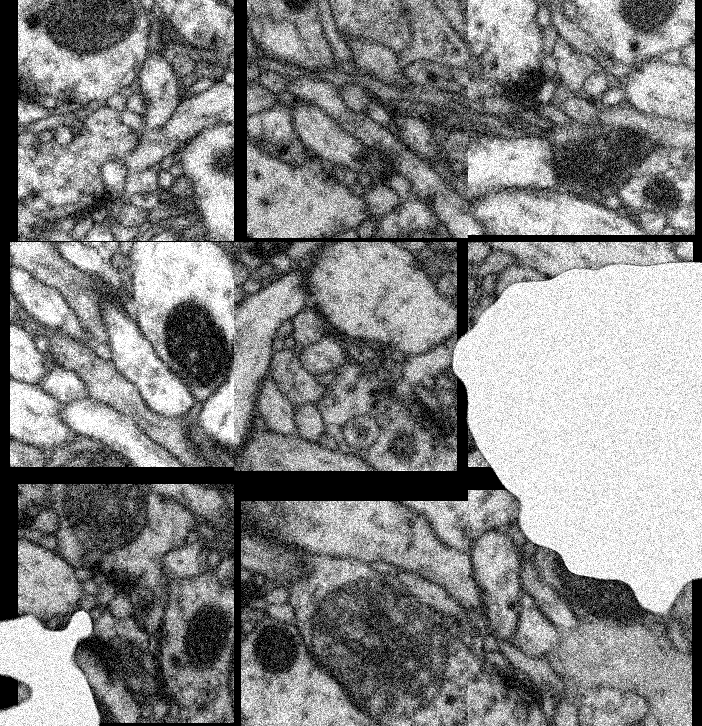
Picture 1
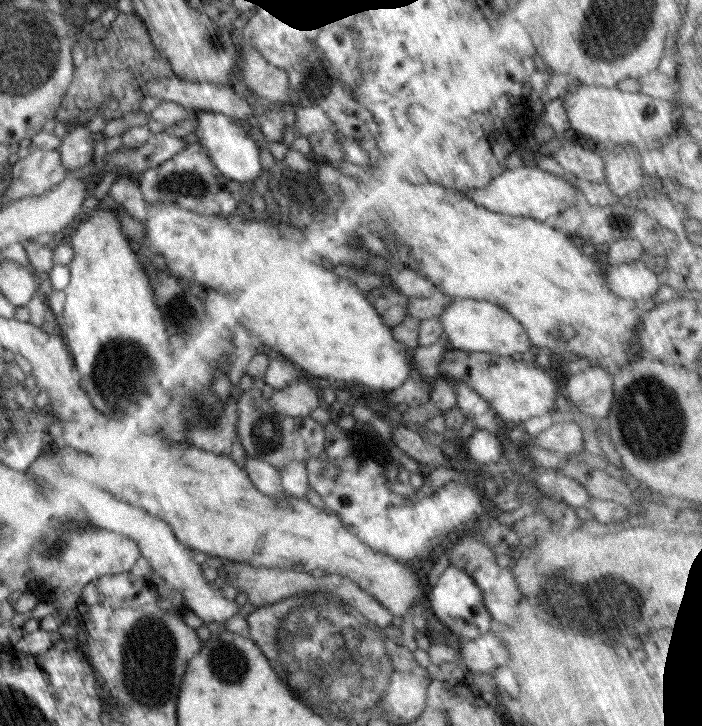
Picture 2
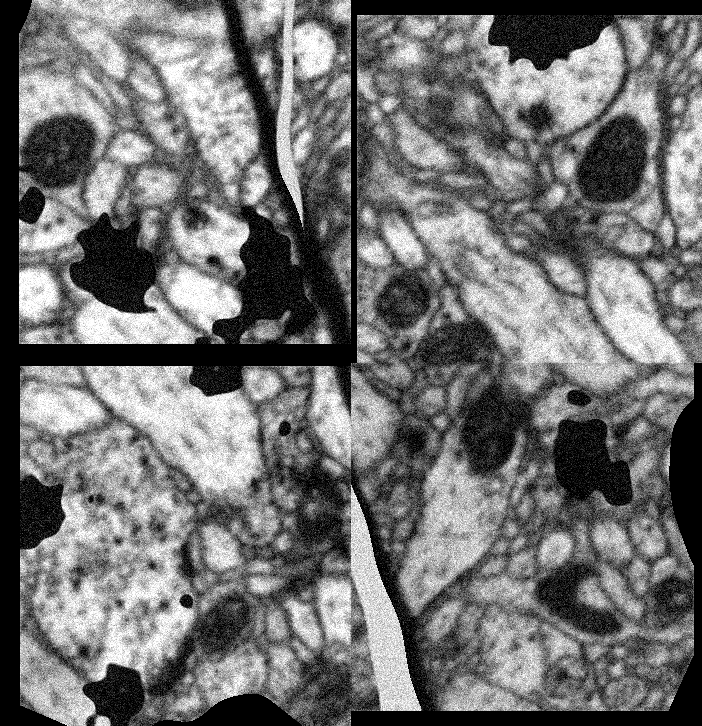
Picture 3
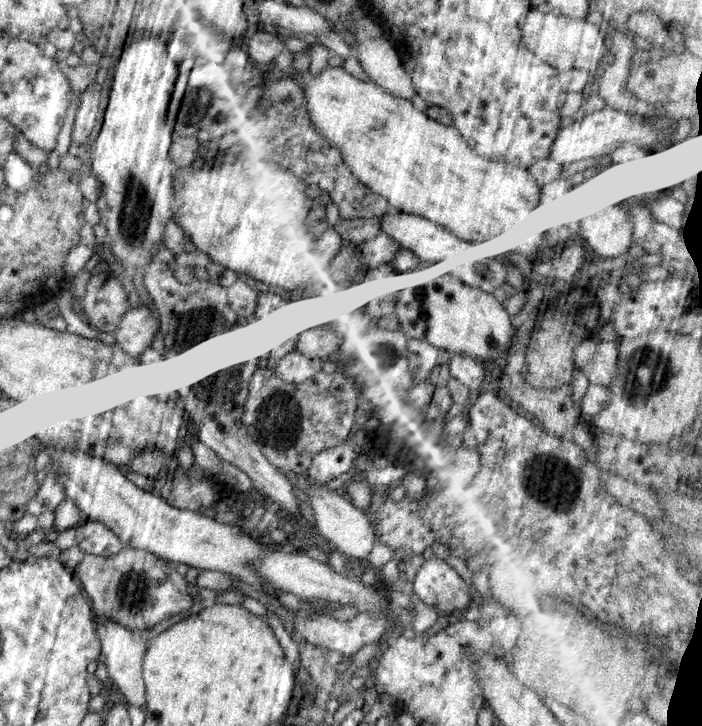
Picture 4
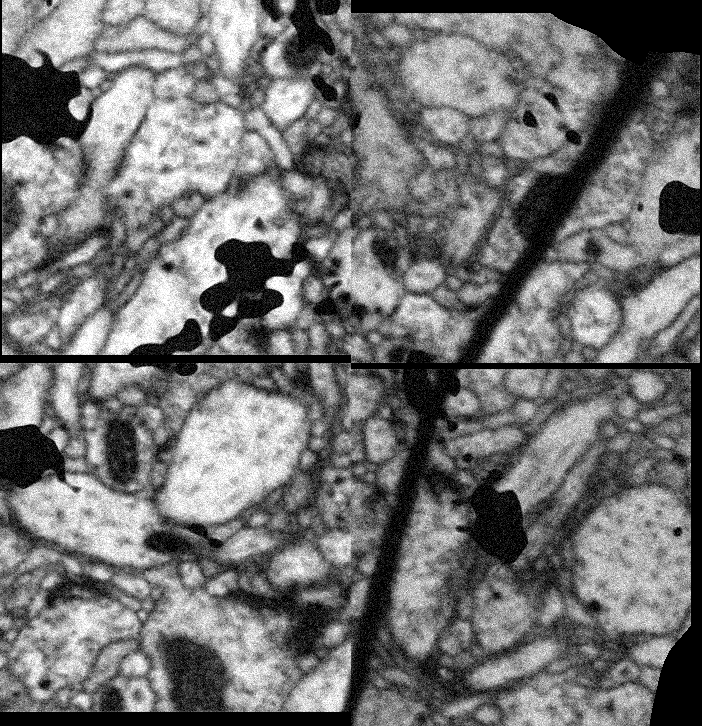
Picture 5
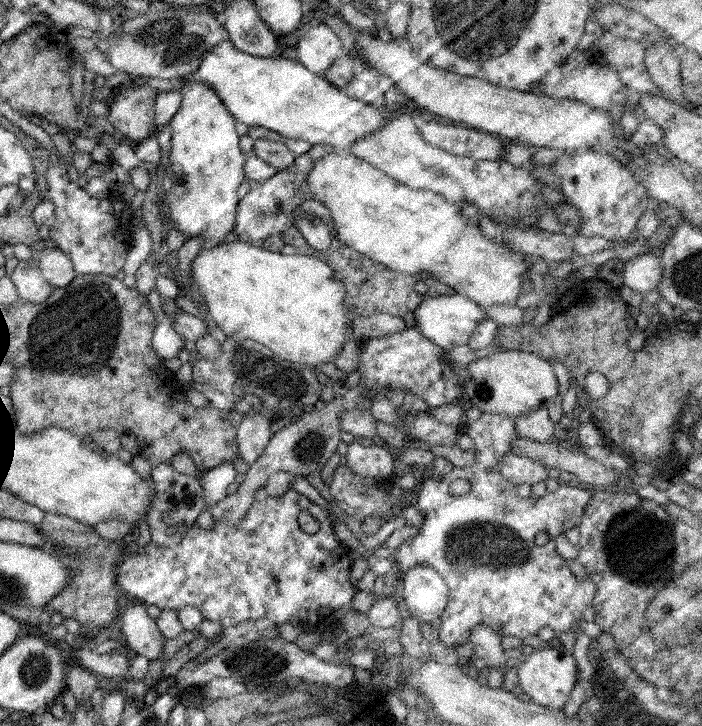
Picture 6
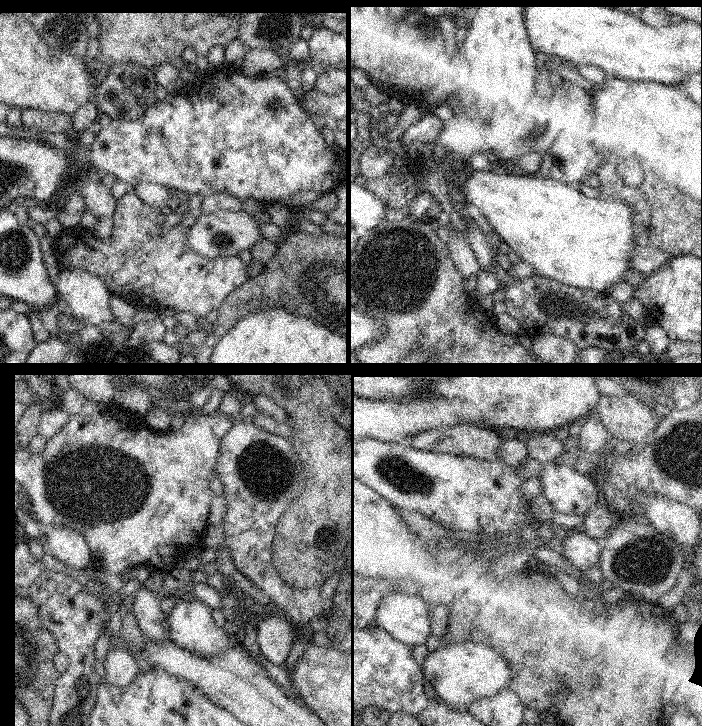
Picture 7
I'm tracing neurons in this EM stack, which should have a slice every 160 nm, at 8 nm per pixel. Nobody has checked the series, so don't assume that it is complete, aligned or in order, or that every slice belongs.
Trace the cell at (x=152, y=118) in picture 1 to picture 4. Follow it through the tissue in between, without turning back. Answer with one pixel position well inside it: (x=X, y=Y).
(x=85, y=119)

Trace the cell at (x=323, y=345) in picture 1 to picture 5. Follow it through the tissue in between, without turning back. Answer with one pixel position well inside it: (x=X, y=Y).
(x=380, y=440)

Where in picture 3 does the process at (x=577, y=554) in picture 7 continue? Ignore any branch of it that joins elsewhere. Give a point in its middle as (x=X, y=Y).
(x=36, y=292)

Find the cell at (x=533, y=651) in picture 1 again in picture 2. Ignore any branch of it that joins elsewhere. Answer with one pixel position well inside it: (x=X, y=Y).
(x=484, y=654)

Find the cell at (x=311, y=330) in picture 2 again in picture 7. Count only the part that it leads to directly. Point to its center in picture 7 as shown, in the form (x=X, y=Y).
(x=577, y=241)

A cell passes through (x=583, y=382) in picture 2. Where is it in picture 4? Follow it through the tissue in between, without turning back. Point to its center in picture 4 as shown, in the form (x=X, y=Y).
(x=601, y=370)

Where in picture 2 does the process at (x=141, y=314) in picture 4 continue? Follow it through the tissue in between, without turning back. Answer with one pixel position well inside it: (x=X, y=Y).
(x=87, y=431)

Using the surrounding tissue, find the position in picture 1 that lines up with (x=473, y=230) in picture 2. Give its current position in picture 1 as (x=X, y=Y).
(x=511, y=201)

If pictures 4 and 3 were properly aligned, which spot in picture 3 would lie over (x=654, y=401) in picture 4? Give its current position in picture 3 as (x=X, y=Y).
(x=52, y=125)

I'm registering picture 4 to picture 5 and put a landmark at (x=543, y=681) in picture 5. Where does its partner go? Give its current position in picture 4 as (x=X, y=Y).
(x=73, y=621)

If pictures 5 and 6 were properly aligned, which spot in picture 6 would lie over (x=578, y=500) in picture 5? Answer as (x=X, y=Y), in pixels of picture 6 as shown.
(x=360, y=700)

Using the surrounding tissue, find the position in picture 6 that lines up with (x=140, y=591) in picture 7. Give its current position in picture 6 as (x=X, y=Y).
(x=496, y=657)

